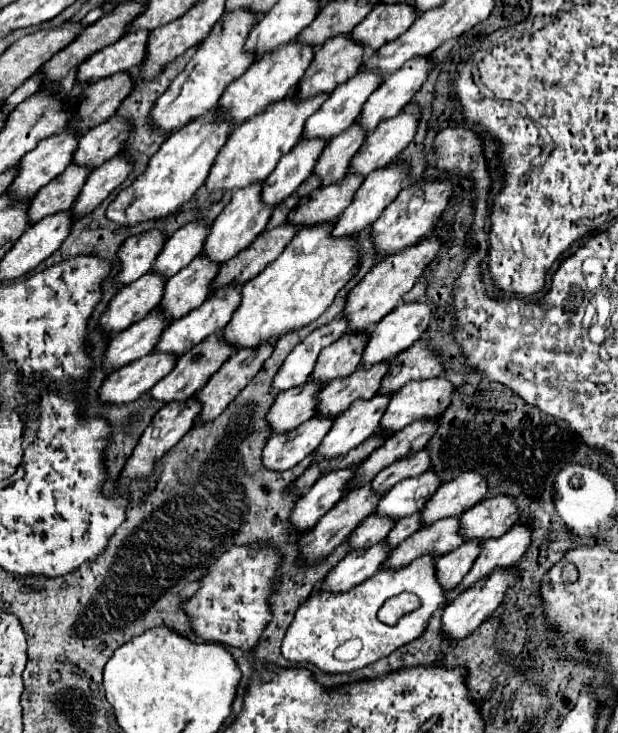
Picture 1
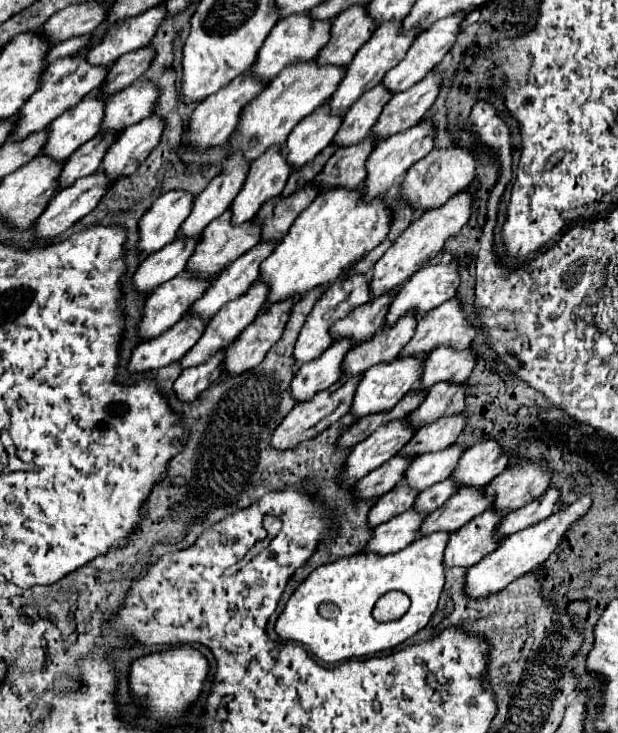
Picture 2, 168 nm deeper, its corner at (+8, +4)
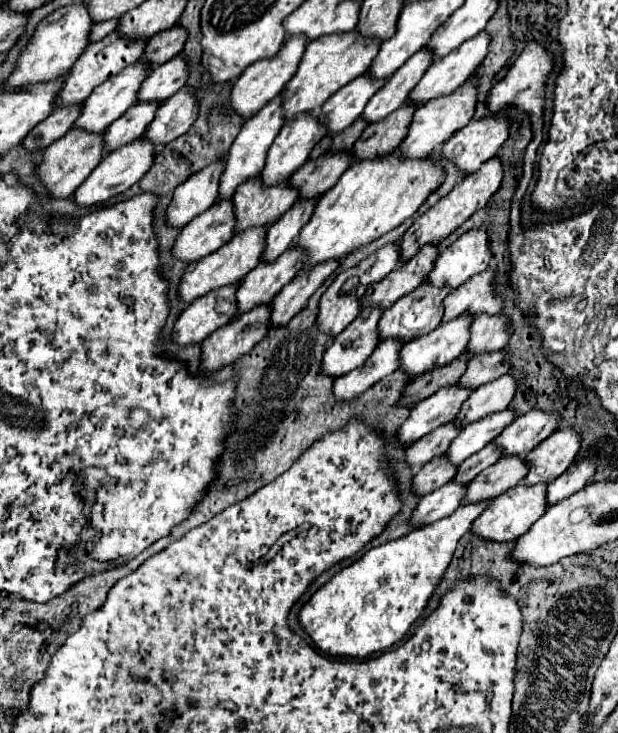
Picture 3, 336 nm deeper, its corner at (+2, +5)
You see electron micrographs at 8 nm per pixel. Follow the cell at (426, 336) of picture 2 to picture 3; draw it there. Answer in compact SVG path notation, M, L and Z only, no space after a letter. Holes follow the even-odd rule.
M487 269L483 273L469 277L461 287L453 289L443 301L443 307L445 307L443 321L451 321L453 317L463 313L471 313L471 315L501 313L503 301L495 293L493 283L495 283L495 271Z

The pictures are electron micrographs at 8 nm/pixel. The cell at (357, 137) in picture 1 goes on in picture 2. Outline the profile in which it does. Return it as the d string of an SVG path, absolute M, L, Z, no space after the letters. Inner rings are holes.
M379 84L371 90L367 90L349 110L347 116L343 116L343 124L337 130L333 144L337 148L347 148L353 144L359 144L367 138L373 124L377 122L383 106L389 102L389 92Z

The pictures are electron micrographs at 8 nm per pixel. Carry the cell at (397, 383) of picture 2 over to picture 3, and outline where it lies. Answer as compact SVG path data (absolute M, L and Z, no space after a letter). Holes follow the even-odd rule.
M459 315L447 323L441 323L435 331L421 335L403 345L399 367L415 379L429 367L441 367L441 363L449 363L461 355L469 343L469 327L473 323L473 315Z

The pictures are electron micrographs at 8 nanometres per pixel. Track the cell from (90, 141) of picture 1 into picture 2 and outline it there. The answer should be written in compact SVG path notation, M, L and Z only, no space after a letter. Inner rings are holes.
M135 80L129 88L117 92L107 100L101 130L115 134L123 132L125 128L147 118L151 114L151 104L155 104L155 88L151 88L151 84L139 84L139 80Z

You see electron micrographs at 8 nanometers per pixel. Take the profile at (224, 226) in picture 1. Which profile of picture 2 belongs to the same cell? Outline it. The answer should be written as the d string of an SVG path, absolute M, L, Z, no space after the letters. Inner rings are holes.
M273 148L267 152L267 156L259 156L255 164L251 164L251 170L243 182L241 192L235 196L235 200L229 206L231 212L231 224L239 226L251 220L259 208L279 196L283 192L283 186L289 178L287 164L283 164L283 156L279 156L279 148Z

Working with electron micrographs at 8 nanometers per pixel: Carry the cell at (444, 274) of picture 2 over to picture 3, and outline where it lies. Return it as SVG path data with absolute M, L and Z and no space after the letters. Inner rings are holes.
M473 227L451 243L435 261L427 281L435 287L449 283L453 289L463 285L471 275L477 275L489 267L493 253L489 249L487 227Z

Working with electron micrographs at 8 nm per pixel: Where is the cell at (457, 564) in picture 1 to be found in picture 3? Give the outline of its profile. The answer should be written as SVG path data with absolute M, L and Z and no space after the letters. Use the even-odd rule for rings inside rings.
M521 481L519 485L511 487L509 491L505 491L497 499L493 499L489 503L489 507L481 513L481 517L477 517L477 521L473 523L471 529L473 529L473 533L477 533L485 539L513 541L513 539L521 537L535 523L535 519L543 515L545 509L547 509L547 483L527 485L525 481Z

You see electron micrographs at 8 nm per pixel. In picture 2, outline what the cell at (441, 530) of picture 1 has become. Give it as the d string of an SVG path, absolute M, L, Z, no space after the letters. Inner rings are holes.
M465 488L463 492L453 494L447 504L443 504L439 510L431 512L421 528L419 528L419 536L427 536L433 532L449 532L453 534L455 530L463 528L471 518L483 514L487 510L487 500L483 500L483 496L479 496L479 492L475 492L473 488Z

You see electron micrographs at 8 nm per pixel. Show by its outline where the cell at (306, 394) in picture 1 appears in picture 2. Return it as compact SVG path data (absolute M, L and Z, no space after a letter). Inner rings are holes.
M349 340L333 342L317 360L303 364L291 382L291 398L301 404L303 400L311 400L317 392L335 384L341 378L341 362L349 348Z

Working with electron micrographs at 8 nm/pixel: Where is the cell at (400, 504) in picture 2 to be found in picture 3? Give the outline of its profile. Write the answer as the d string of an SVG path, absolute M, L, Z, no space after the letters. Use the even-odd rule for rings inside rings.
M437 457L419 469L419 473L413 477L413 489L419 495L427 495L429 491L435 491L437 487L451 481L455 475L457 475L457 465L445 461L443 457Z

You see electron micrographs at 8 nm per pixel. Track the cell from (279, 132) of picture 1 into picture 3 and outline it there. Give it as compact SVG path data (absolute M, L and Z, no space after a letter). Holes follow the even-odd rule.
M343 31L337 35L327 35L327 37L319 37L311 41L299 63L297 73L285 85L285 91L283 91L285 93L285 119L291 121L297 113L303 113L303 111L315 111L315 109L319 111L323 103L335 91L339 91L343 85L363 75L371 67L373 59L377 57L379 47L381 47L381 41L359 35L359 31Z

